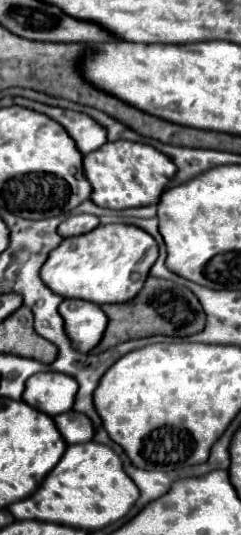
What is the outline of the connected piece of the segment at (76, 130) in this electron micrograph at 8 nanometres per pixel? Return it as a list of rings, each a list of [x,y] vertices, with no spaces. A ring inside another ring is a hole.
[[[26,101],[24,105],[38,111],[38,113],[44,113],[50,119],[54,119],[56,123],[60,123],[68,131],[68,135],[72,135],[72,139],[82,155],[88,155],[90,151],[96,151],[98,147],[102,147],[106,143],[106,131],[84,113],[76,115],[66,109],[48,107],[48,105],[34,103],[34,101]]]

